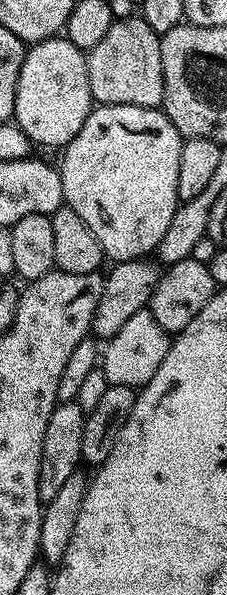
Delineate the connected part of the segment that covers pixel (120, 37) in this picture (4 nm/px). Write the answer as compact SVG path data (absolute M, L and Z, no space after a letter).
M141 16L119 18L100 39L100 44L86 54L90 96L104 106L139 106L158 108L162 105L164 76L160 60L162 39Z

